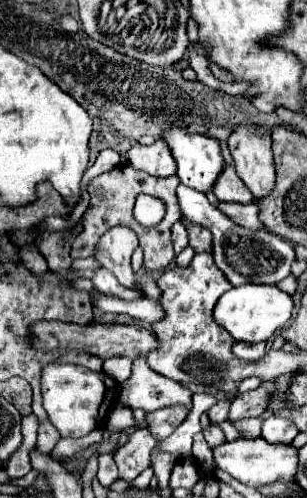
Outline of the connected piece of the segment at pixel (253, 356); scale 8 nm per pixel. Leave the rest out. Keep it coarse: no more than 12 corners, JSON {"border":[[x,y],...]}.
{"border":[[234,342],[234,356],[258,360],[264,356],[266,344]]}

